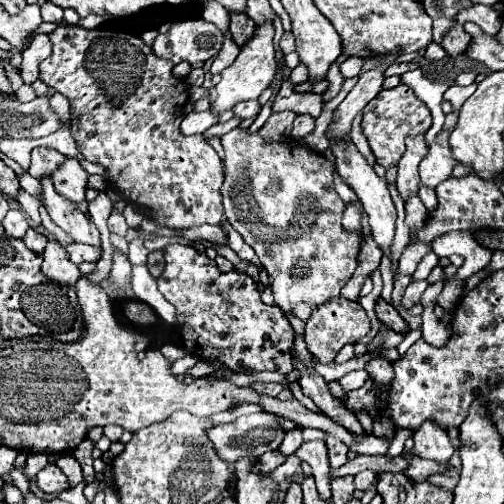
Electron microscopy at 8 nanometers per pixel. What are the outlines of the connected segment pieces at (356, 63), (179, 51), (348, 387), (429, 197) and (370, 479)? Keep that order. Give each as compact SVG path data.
M348 57L344 63L340 63L340 73L342 73L344 79L356 77L362 71L362 65L364 65L364 59L360 59L360 57Z
M204 19L176 21L168 33L156 37L152 51L160 59L168 59L174 65L188 61L190 65L212 59L222 47L224 35L220 29Z
M352 371L352 373L348 373L346 377L340 379L340 385L342 385L344 391L354 391L354 389L360 389L366 381L368 381L366 371Z
M420 185L418 195L420 195L420 199L422 199L422 203L426 205L426 209L428 209L428 211L432 211L432 209L438 205L438 199L436 199L434 189L430 189L428 185Z
M362 471L354 477L354 487L360 491L368 491L374 485L374 479L376 479L376 475L372 471Z

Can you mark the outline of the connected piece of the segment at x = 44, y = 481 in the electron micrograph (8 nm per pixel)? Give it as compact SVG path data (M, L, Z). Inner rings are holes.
M46 465L38 475L36 475L36 479L38 479L38 487L44 491L44 493L62 493L64 489L68 489L70 485L68 485L68 479L66 479L66 475L56 467L56 465Z

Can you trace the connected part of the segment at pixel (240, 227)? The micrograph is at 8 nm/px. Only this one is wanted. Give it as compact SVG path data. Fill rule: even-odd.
M240 127L222 135L220 141L224 147L222 199L226 221L256 251L260 263L266 267L272 277L272 293L278 307L286 315L294 313L306 321L320 303L340 297L340 289L348 283L358 265L356 257L362 235L342 225L346 205L334 191L334 163L300 141L282 139L268 143L258 133L248 133Z

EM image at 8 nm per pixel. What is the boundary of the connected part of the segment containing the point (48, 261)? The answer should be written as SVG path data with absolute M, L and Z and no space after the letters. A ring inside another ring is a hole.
M50 239L44 253L42 253L42 271L46 277L50 277L52 281L58 281L58 283L68 283L68 285L74 285L78 279L80 279L80 269L78 265L74 265L70 259L68 259L68 253L66 249Z

